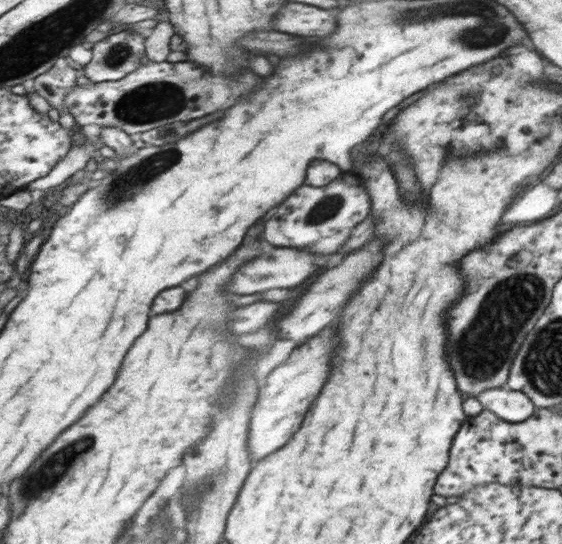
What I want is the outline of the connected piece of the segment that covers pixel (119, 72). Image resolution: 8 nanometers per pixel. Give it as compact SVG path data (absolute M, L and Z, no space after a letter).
M123 30L95 42L84 77L92 83L120 82L148 59L145 40L143 33Z

